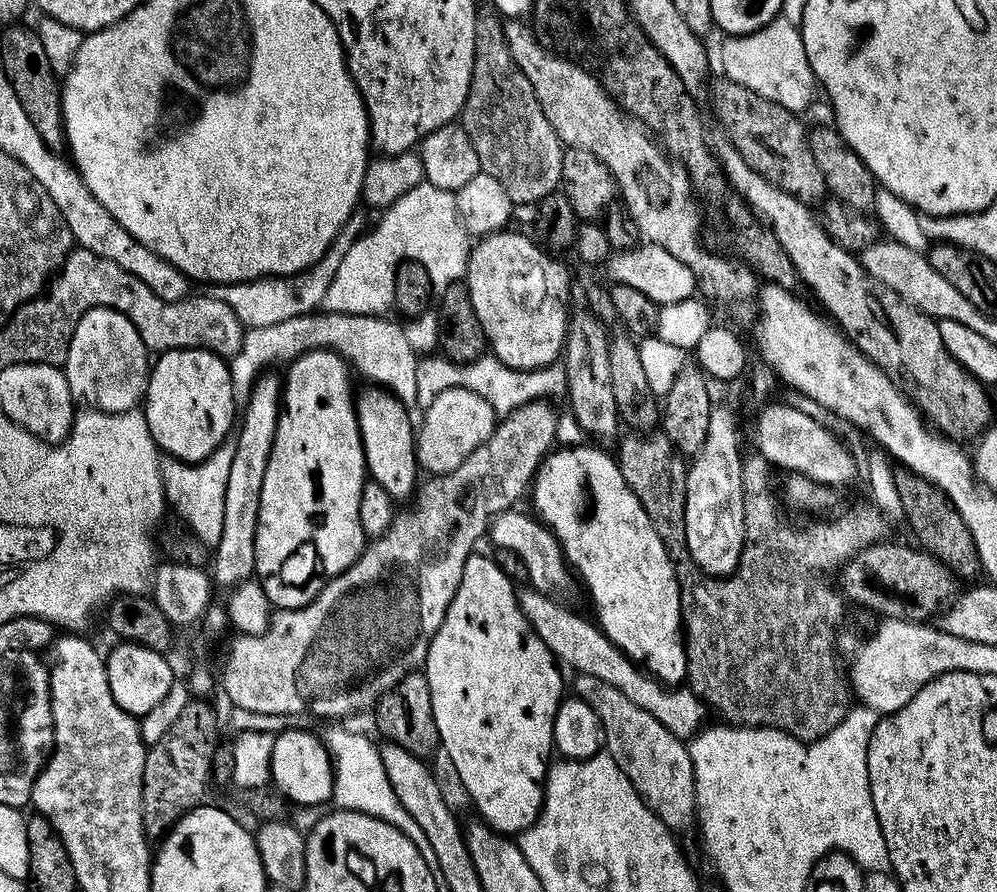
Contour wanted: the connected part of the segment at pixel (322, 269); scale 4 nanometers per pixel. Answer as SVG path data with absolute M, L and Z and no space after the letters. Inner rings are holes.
M358 208L352 212L343 224L342 230L335 236L334 242L327 248L326 254L306 271L297 272L295 276L260 277L258 280L219 285L216 295L220 301L226 302L234 310L241 324L248 328L272 326L277 322L289 321L290 318L311 315L322 306L326 292L348 250L367 231L368 223L366 224L363 211Z

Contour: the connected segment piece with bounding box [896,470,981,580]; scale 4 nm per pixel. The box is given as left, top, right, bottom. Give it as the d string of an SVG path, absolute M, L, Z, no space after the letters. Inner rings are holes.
M907 470L897 477L896 486L903 507L905 523L910 524L918 540L917 545L954 571L959 579L979 577L981 575L980 559L977 556L973 539L970 538L968 527L962 522L961 515L948 502L947 496L928 480Z

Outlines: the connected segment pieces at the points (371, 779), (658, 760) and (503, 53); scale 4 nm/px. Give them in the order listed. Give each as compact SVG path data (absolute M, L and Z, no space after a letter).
M332 728L328 733L323 733L322 739L328 746L328 753L332 755L334 775L336 781L332 787L334 804L337 809L350 812L364 812L367 816L378 818L406 834L414 846L418 846L418 854L426 862L426 866L436 870L438 858L434 858L434 849L426 834L419 828L418 822L406 814L402 802L394 794L394 786L390 786L390 778L384 769L384 763L380 757L380 748L372 745L364 736L351 732L348 728Z
M577 675L575 679L575 695L588 703L590 710L594 710L602 726L604 748L608 756L614 758L618 770L626 774L626 778L632 783L636 793L644 799L644 805L673 833L681 834L680 832L686 831L688 827L693 827L696 824L696 779L692 759L688 753L688 744L681 737L666 730L666 726L662 726L662 722L658 722L654 714L642 710L642 706L634 706L634 702L630 702L630 698L622 694L622 690L614 690L610 682L602 682L602 678L593 676Z
M482 6L477 9L474 44L474 66L470 90L463 104L460 125L478 154L480 171L501 183L514 206L535 205L542 198L559 189L564 146L557 132L547 121L546 114L542 113L542 108L538 106L537 96L534 94L533 86L527 81L526 74L519 70L518 64L510 55L510 48L506 45L503 19L489 7Z

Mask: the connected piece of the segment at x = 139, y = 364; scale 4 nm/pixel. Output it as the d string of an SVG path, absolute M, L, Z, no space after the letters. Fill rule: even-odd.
M95 308L78 322L62 371L77 405L98 412L130 412L145 399L150 353L126 314L113 308Z

